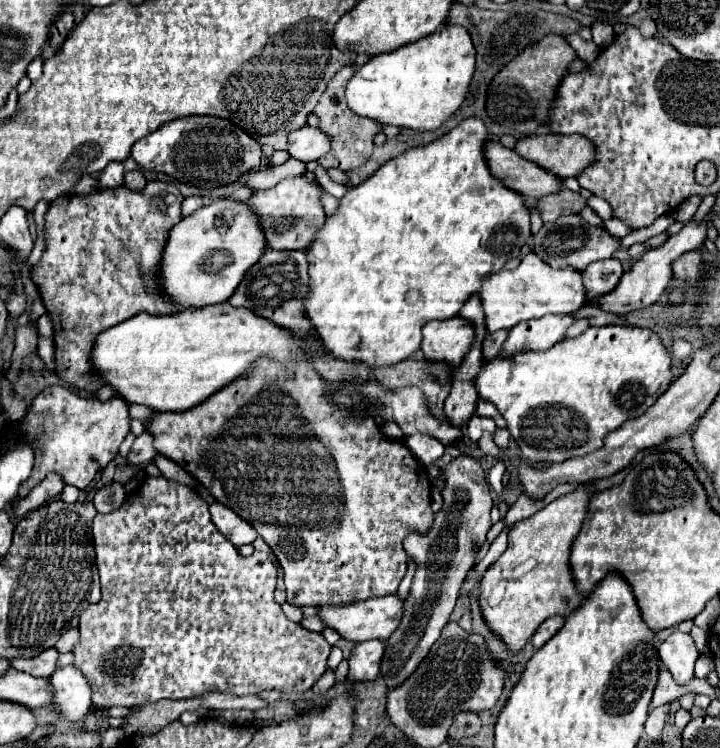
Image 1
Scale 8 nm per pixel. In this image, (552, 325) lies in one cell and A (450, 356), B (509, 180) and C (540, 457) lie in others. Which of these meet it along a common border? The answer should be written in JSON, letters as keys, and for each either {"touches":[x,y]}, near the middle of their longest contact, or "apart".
{"A":"apart","B":"apart","C":{"touches":[531,350]}}

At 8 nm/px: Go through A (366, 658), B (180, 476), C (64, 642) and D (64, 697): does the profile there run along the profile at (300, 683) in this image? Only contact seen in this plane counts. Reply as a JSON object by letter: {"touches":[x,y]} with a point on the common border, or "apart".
{"A":"apart","B":{"touches":[176,481]},"C":{"touches":[77,638]},"D":{"touches":[86,681]}}

